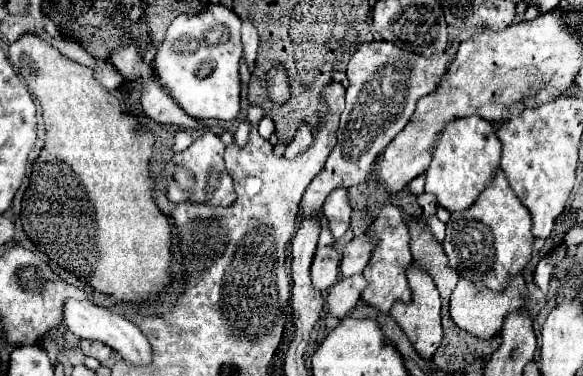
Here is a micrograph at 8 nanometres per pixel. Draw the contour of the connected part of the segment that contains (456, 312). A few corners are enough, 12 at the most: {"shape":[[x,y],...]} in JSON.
{"shape":[[522,275],[504,291],[478,291],[460,277],[450,317],[464,331],[488,339],[504,317],[524,307]]}

